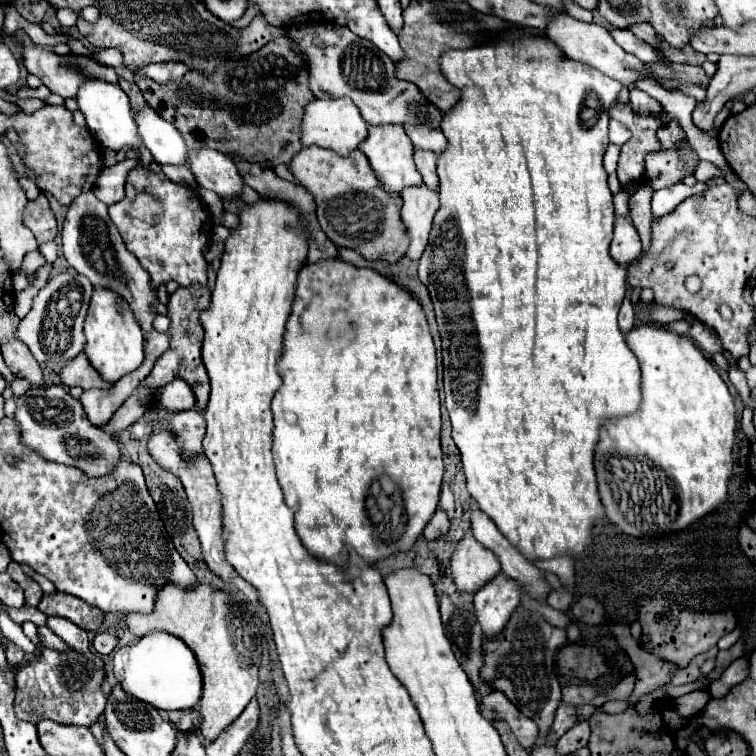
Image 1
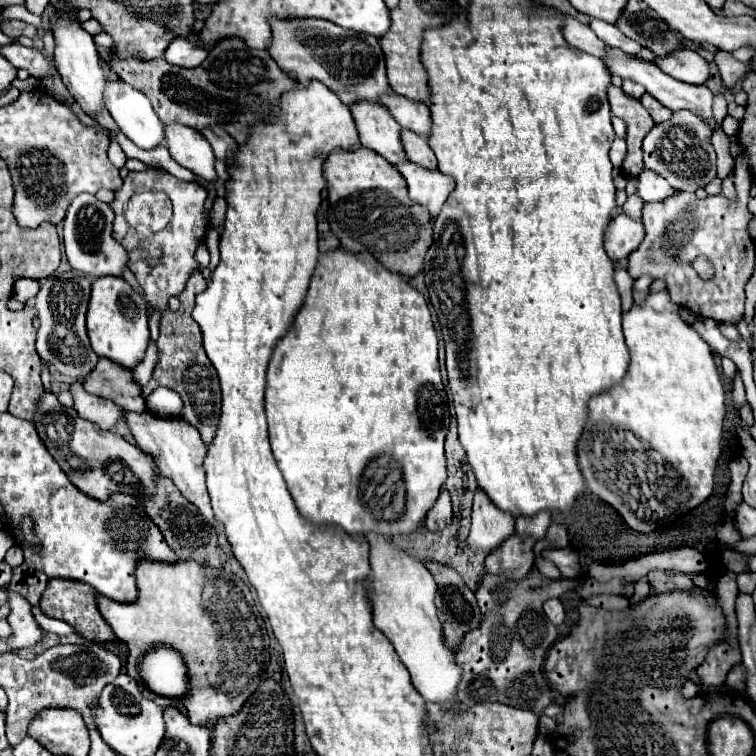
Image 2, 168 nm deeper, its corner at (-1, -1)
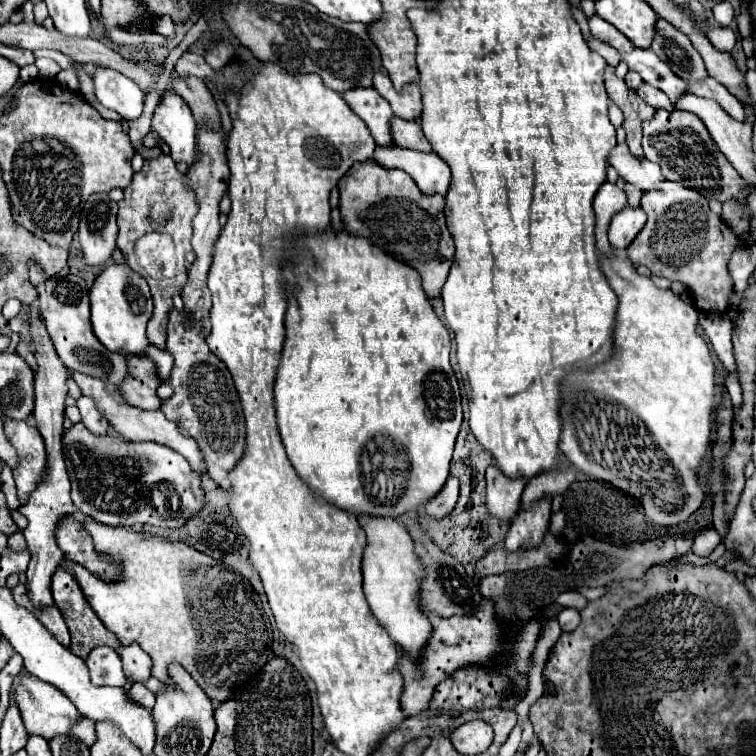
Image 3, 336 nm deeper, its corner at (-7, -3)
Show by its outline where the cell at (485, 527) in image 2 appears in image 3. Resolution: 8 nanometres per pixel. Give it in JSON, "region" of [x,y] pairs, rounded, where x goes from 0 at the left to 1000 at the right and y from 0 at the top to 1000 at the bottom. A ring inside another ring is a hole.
{"region":[[[653,614],[643,622],[643,667],[646,677],[661,688],[677,688],[688,672],[688,656],[693,648],[693,635],[672,635],[661,619]]]}

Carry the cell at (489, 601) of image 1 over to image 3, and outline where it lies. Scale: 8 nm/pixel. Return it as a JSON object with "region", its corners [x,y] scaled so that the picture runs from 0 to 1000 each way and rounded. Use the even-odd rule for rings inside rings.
{"region":[[[722,656],[720,661],[706,664],[701,672],[688,672],[683,680],[683,688],[677,688],[675,701],[669,706],[669,728],[698,728],[706,725],[722,706],[728,693],[728,675],[730,675],[730,659]]]}

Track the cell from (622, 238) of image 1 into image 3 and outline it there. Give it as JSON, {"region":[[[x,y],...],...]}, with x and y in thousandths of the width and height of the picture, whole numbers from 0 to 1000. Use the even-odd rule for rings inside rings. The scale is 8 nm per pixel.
{"region":[[[823,275],[815,288],[807,291],[804,302],[804,315],[807,323],[815,331],[828,331],[833,320],[841,315],[841,310],[852,302],[854,296],[854,283],[849,275]]]}

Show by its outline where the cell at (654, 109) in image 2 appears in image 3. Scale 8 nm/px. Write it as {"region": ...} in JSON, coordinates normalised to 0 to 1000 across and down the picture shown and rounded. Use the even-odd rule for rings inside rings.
{"region":[[[849,111],[844,119],[841,119],[844,124],[847,124],[847,130],[852,132],[852,135],[857,135],[862,143],[878,143],[878,146],[884,146],[884,148],[889,148],[889,135],[884,132],[884,127],[878,124],[878,122],[873,122],[870,116],[865,116],[865,114],[860,114],[860,111]]]}

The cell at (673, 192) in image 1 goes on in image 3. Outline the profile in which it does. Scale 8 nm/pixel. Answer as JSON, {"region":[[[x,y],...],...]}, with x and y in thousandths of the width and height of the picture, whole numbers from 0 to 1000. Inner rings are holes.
{"region":[[[815,190],[815,198],[807,201],[804,217],[815,222],[815,228],[833,243],[844,246],[847,251],[862,251],[873,241],[878,241],[878,233],[873,228],[873,220],[860,212],[841,212],[831,201],[831,190]]]}

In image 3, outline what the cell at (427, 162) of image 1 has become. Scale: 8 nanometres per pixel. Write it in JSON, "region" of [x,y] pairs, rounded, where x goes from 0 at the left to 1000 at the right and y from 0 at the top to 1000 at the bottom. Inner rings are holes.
{"region":[[[519,153],[519,185],[529,196],[542,196],[556,201],[571,198],[553,159],[529,159],[526,153]]]}

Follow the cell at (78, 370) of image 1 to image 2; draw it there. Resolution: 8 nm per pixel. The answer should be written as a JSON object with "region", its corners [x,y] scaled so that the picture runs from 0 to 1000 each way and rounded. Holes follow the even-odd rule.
{"region":[[[130,474],[130,484],[108,503],[108,511],[114,519],[143,526],[169,545],[193,542],[193,532],[185,524],[183,508],[175,503],[175,492],[143,474]]]}

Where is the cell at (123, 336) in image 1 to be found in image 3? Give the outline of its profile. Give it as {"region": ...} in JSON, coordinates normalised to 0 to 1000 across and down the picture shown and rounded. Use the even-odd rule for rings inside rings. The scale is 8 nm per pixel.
{"region":[[[146,349],[124,370],[116,392],[122,410],[122,434],[127,447],[146,466],[164,463],[169,468],[188,468],[190,460],[196,458],[193,429],[204,413],[204,402],[193,370],[183,360],[175,360],[167,349]]]}

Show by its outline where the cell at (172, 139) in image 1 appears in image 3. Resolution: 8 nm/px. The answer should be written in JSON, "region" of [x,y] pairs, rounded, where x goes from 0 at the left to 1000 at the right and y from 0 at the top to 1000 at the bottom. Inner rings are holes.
{"region":[[[130,90],[122,95],[122,106],[124,106],[124,124],[127,130],[146,146],[153,146],[161,156],[167,159],[180,159],[188,151],[190,143],[190,124],[183,116],[180,108],[175,108],[169,101],[164,101],[161,95],[153,95],[151,90]]]}

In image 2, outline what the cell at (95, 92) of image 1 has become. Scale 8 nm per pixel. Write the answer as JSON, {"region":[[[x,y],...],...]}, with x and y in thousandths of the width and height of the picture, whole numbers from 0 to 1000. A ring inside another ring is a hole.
{"region":[[[77,16],[69,21],[69,42],[74,50],[74,69],[71,69],[71,85],[77,98],[82,101],[82,108],[98,127],[98,132],[106,138],[106,143],[124,156],[132,146],[140,143],[138,132],[138,119],[140,119],[140,98],[132,85],[132,74],[127,66],[127,58],[116,42],[106,37],[106,32],[90,19],[90,16]]]}

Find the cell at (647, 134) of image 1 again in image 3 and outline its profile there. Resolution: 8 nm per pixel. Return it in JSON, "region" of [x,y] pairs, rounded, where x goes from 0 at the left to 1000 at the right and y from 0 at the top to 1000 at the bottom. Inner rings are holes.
{"region":[[[810,87],[799,90],[799,108],[802,108],[802,122],[807,132],[825,148],[825,164],[823,169],[828,172],[828,188],[833,193],[833,201],[841,209],[849,209],[849,161],[852,156],[862,156],[865,146],[862,140],[852,138],[841,122],[828,116],[828,108],[812,98]]]}

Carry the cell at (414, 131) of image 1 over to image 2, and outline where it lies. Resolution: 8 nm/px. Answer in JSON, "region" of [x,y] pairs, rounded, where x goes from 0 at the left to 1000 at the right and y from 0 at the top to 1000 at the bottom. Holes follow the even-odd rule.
{"region":[[[516,124],[513,130],[505,130],[505,135],[511,138],[516,151],[521,153],[521,159],[532,169],[545,172],[545,175],[550,175],[558,183],[569,180],[571,156],[569,156],[566,138],[545,135],[545,132],[537,132],[534,127],[524,127],[524,124]]]}

